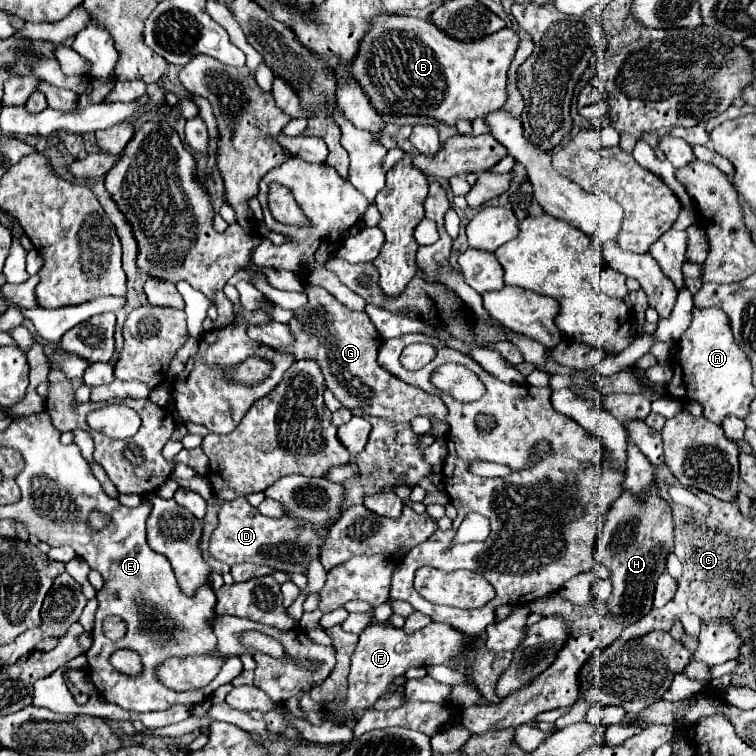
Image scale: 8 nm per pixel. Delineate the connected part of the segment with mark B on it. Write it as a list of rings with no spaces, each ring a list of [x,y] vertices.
[[[381,15],[375,19],[373,29],[369,35],[365,35],[361,43],[361,51],[357,55],[357,63],[353,63],[353,69],[349,69],[349,75],[365,87],[365,93],[369,95],[373,107],[377,113],[387,115],[427,115],[435,117],[447,125],[455,125],[455,121],[461,119],[477,119],[485,115],[485,107],[503,107],[507,101],[507,69],[513,61],[513,55],[519,47],[519,35],[505,27],[493,35],[487,35],[483,39],[471,41],[459,41],[455,37],[449,37],[445,31],[441,31],[435,23],[409,17],[409,15]]]

